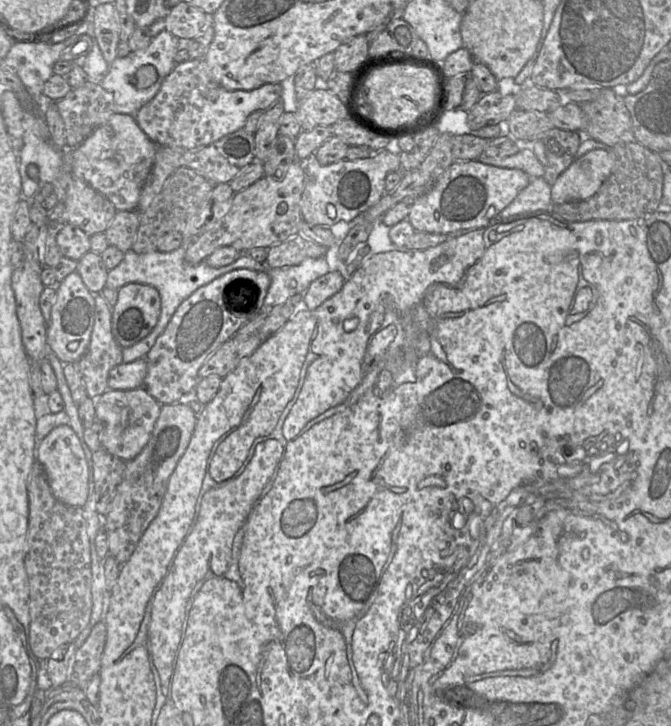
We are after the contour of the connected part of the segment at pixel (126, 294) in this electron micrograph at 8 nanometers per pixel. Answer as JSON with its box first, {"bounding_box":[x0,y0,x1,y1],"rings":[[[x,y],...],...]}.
{"bounding_box":[112,283,161,348],"rings":[[[129,283],[118,289],[118,299],[112,308],[112,333],[122,348],[128,348],[144,339],[153,330],[161,312],[161,299],[156,288]]]}

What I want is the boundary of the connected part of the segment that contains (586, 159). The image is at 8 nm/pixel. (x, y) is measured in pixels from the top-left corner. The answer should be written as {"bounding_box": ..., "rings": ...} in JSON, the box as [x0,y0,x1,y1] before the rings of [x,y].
{"bounding_box":[551,149,613,204],"rings":[[[592,149],[575,158],[551,186],[552,202],[562,204],[589,199],[610,176],[613,166],[613,152],[604,149]]]}

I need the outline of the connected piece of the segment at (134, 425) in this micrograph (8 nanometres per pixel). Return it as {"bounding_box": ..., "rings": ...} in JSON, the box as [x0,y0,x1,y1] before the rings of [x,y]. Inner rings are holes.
{"bounding_box":[95,387,161,462],"rings":[[[144,387],[133,390],[108,389],[95,402],[96,421],[103,425],[102,447],[125,462],[133,460],[148,443],[161,406]]]}

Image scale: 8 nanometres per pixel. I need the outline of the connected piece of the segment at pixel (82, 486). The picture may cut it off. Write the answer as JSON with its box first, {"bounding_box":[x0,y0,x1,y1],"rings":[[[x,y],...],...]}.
{"bounding_box":[35,425,88,507],"rings":[[[69,425],[54,428],[37,446],[35,461],[44,471],[52,494],[61,503],[83,507],[88,496],[88,466],[79,438]]]}

